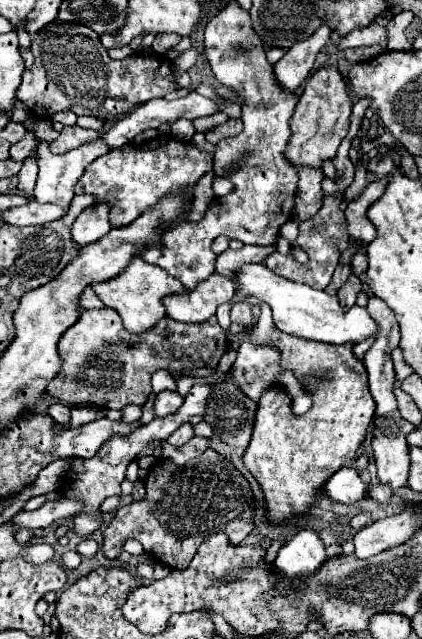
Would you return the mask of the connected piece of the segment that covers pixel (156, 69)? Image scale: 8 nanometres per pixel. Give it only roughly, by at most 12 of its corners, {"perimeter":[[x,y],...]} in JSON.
{"perimeter":[[55,20],[33,36],[17,98],[119,120],[179,88],[167,56],[111,60],[99,34]]}

